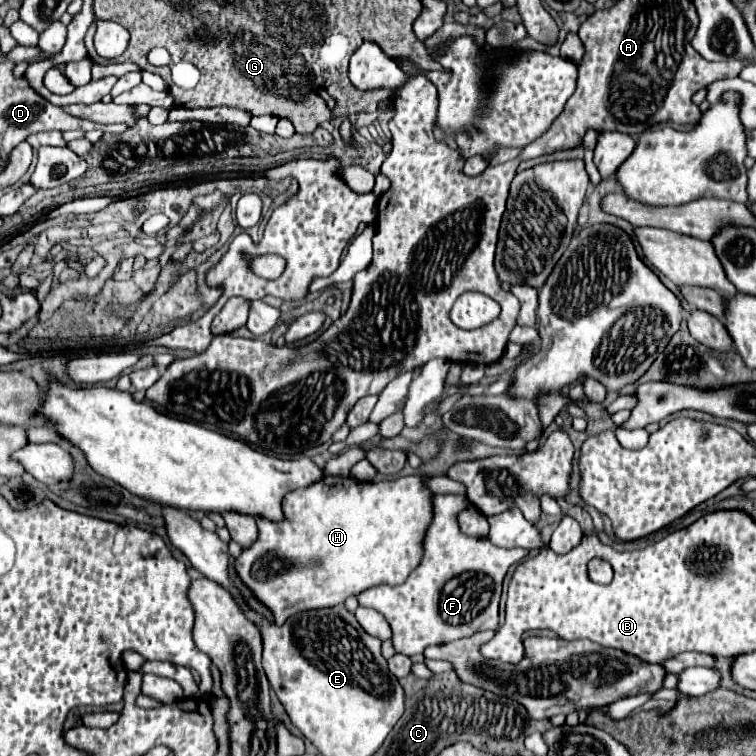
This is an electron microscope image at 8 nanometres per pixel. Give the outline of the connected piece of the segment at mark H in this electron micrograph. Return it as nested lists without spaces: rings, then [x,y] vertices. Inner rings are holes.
[[[419,475],[379,483],[363,483],[351,477],[323,477],[311,487],[289,491],[283,497],[281,523],[255,519],[259,539],[235,559],[235,573],[253,597],[273,613],[275,625],[283,625],[287,617],[299,611],[341,605],[347,597],[359,595],[379,583],[399,585],[419,565],[423,555],[423,537],[433,511],[431,497]]]

